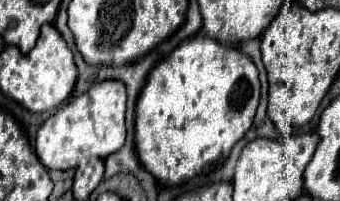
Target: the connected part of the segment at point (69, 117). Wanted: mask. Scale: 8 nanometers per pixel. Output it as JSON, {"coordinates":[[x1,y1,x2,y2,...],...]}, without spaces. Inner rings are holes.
{"coordinates":[[102,81,92,85,86,93,72,99,66,107,60,107,36,135,36,155,46,169,68,171,76,169,82,161,92,157,106,159,124,145,126,137,126,85,122,81]]}

